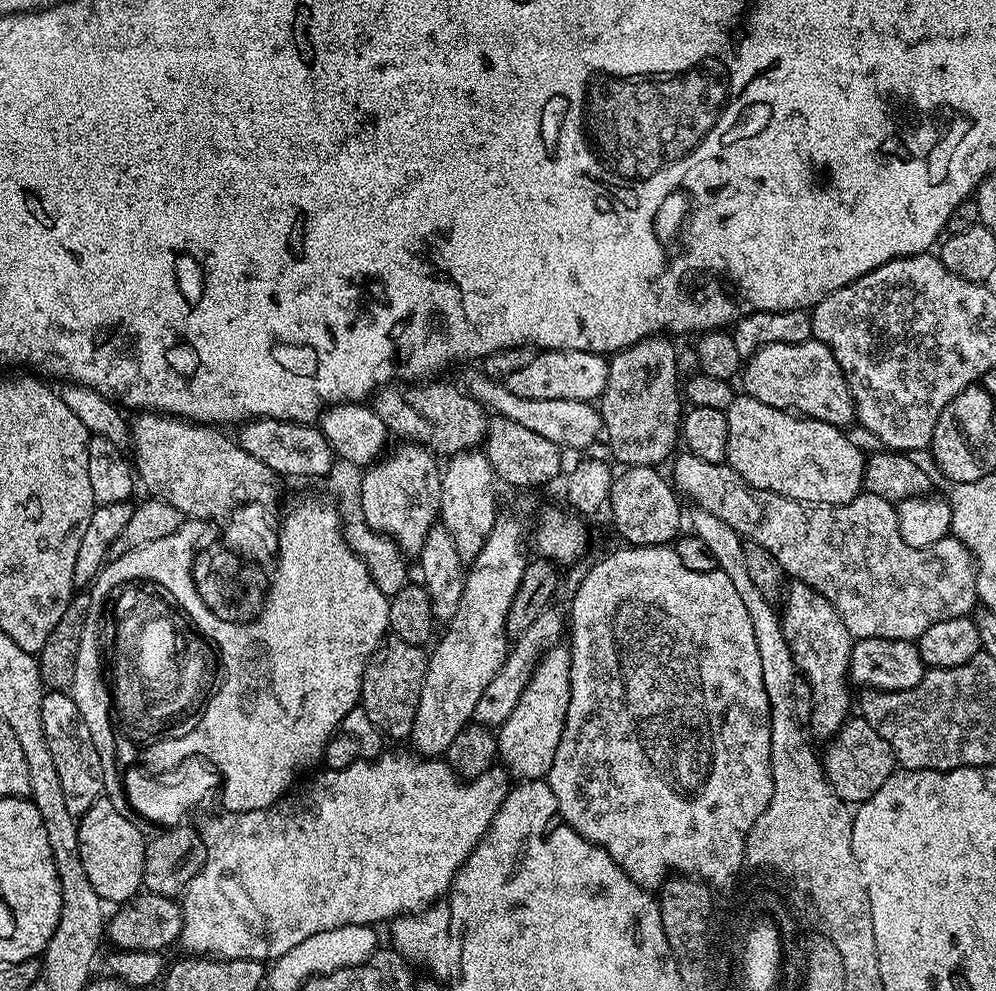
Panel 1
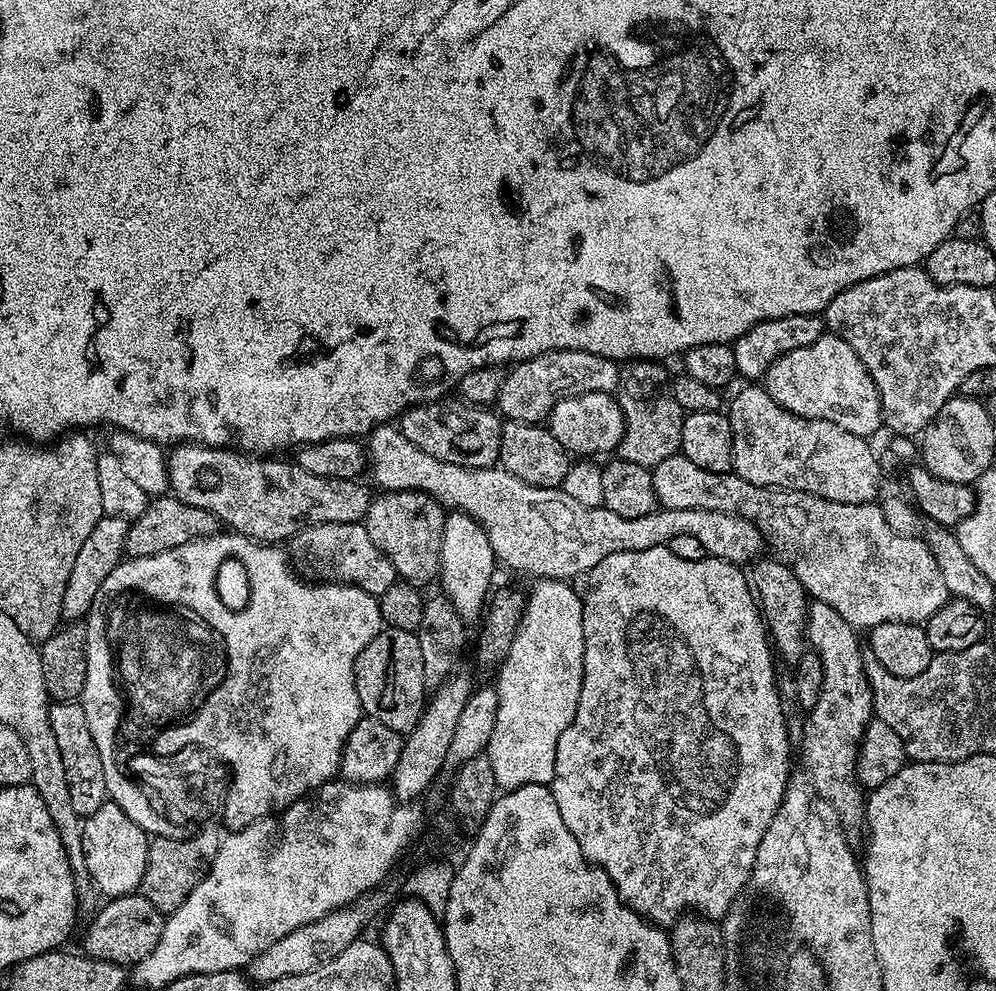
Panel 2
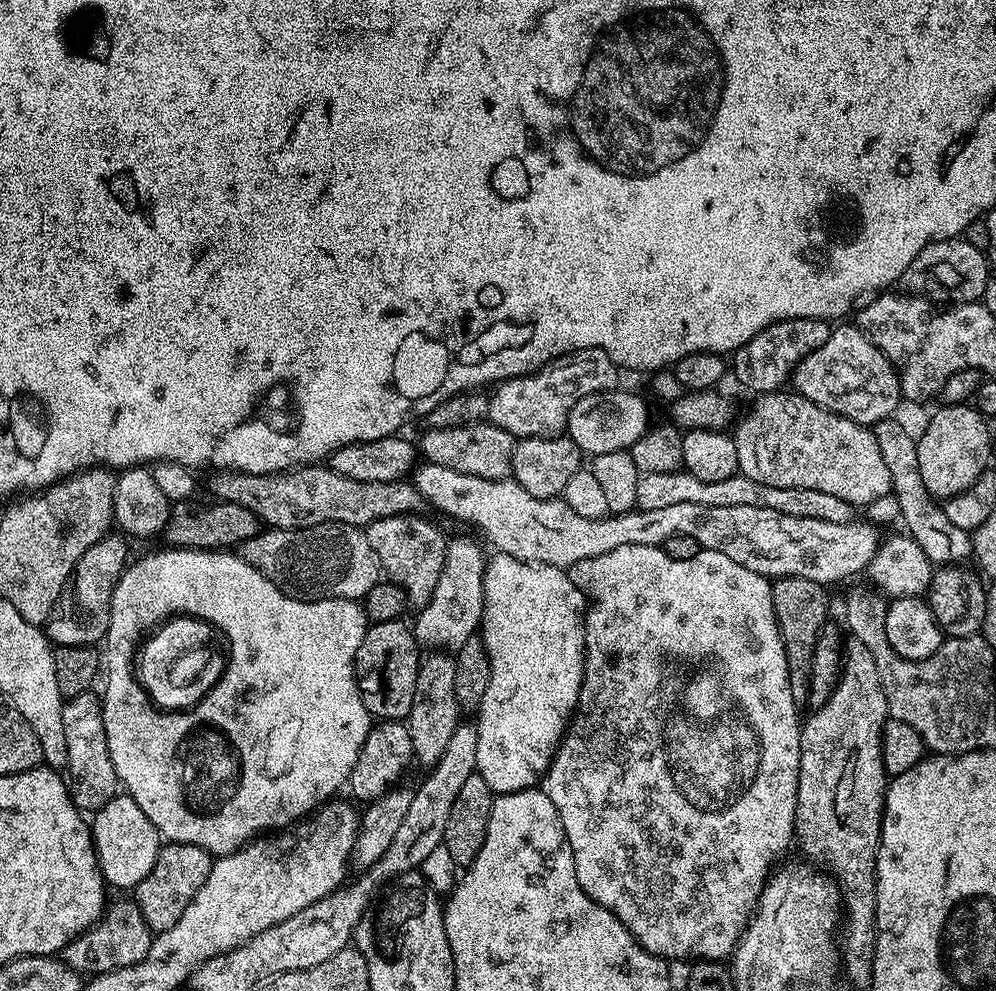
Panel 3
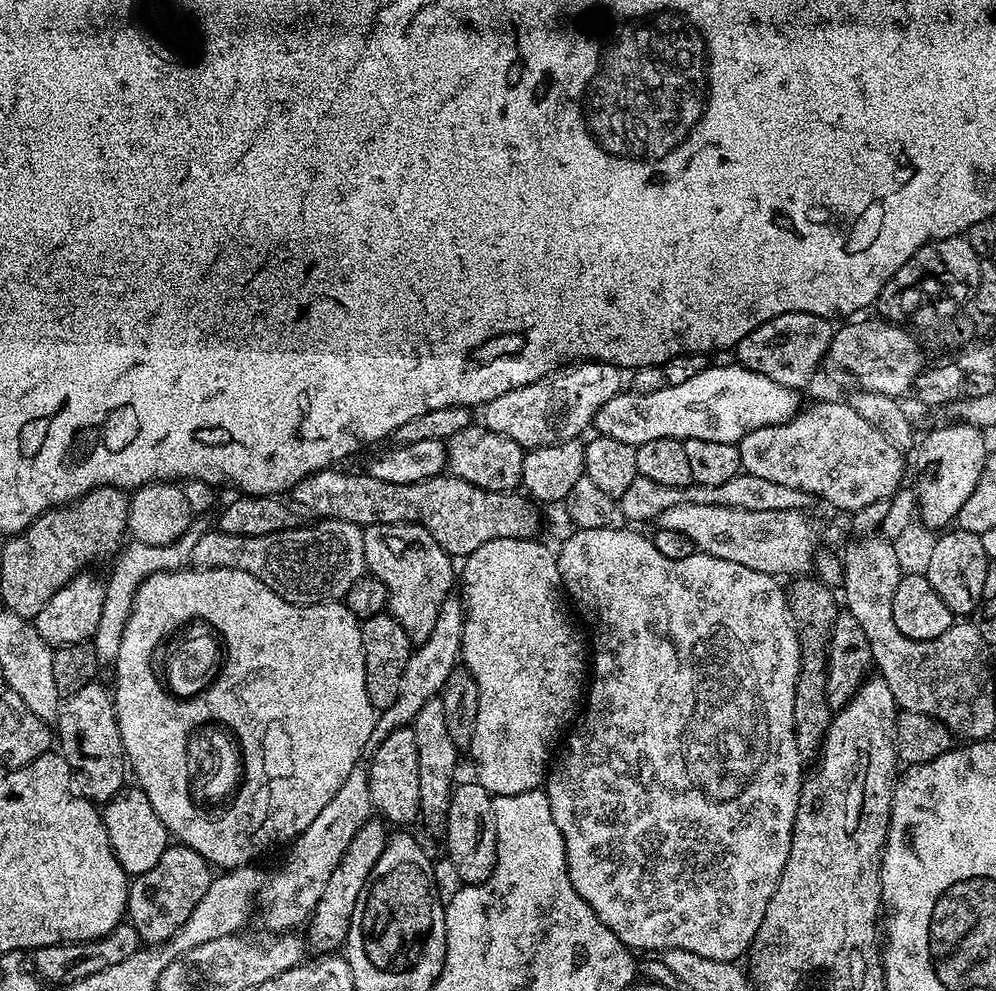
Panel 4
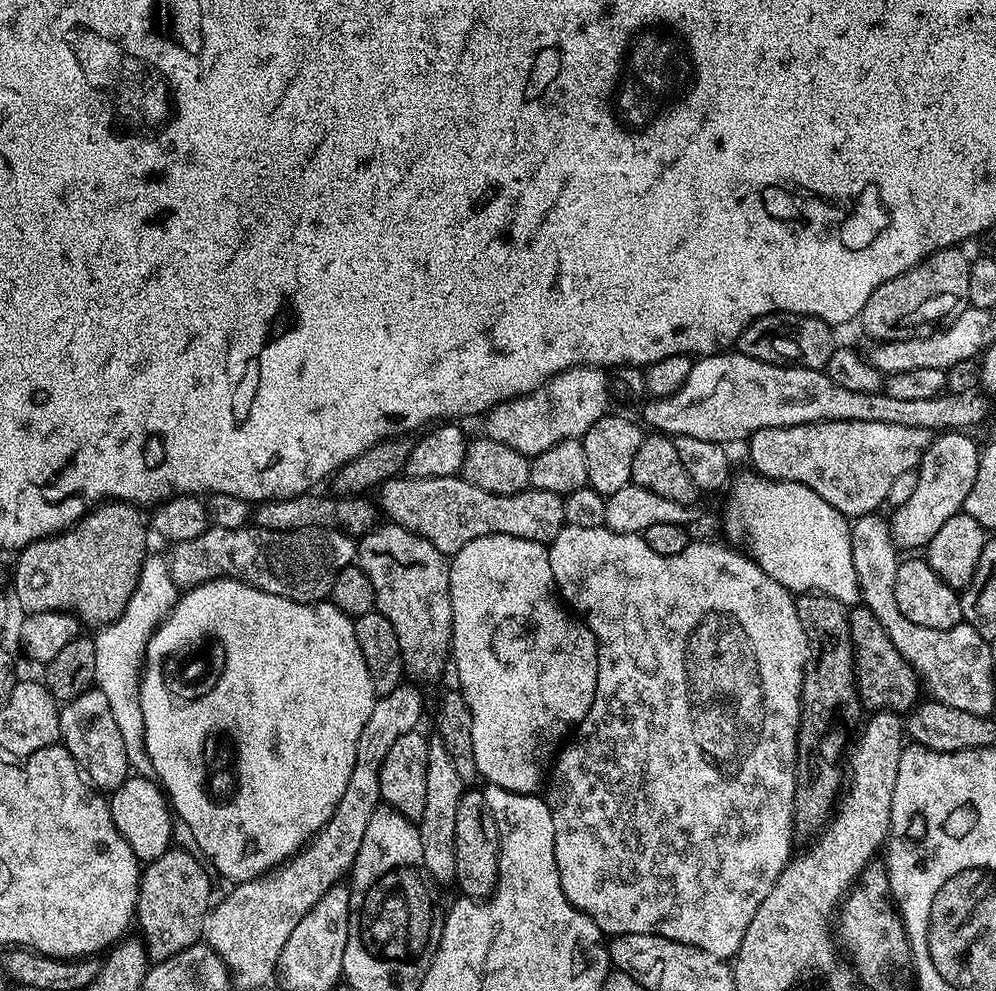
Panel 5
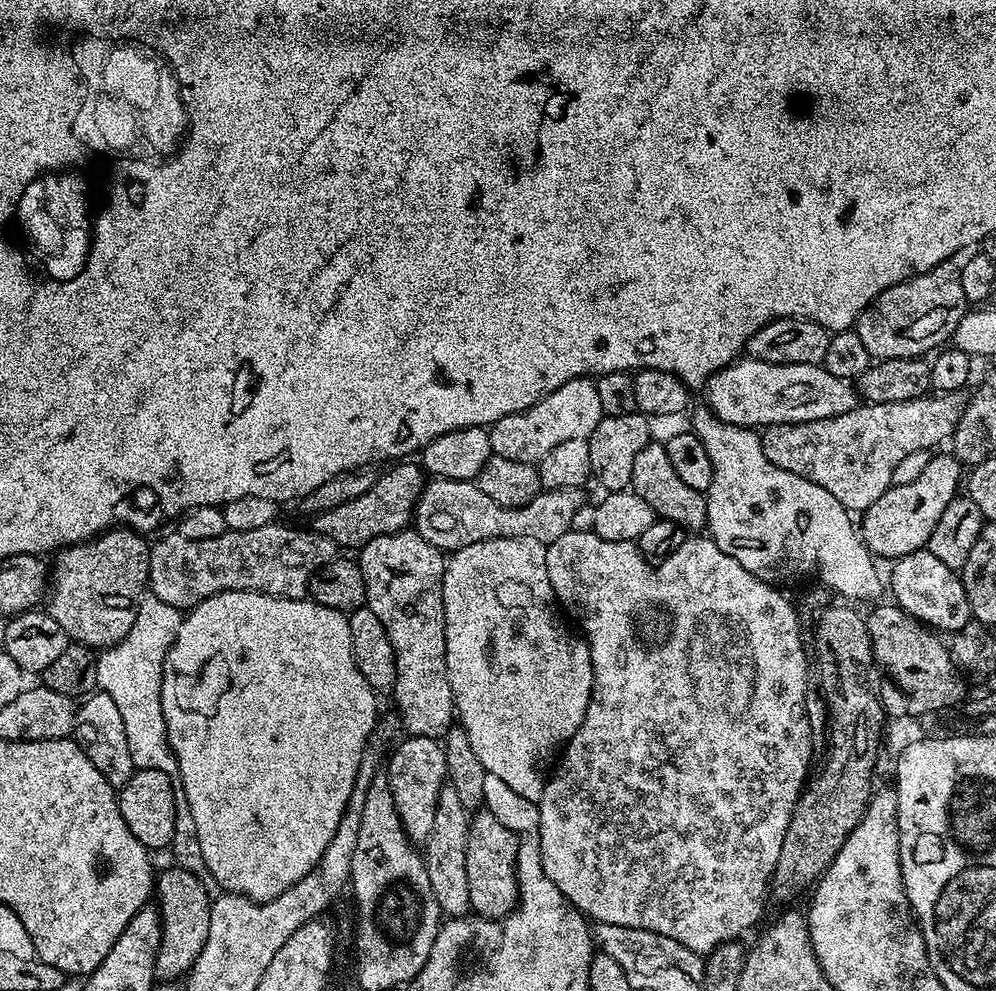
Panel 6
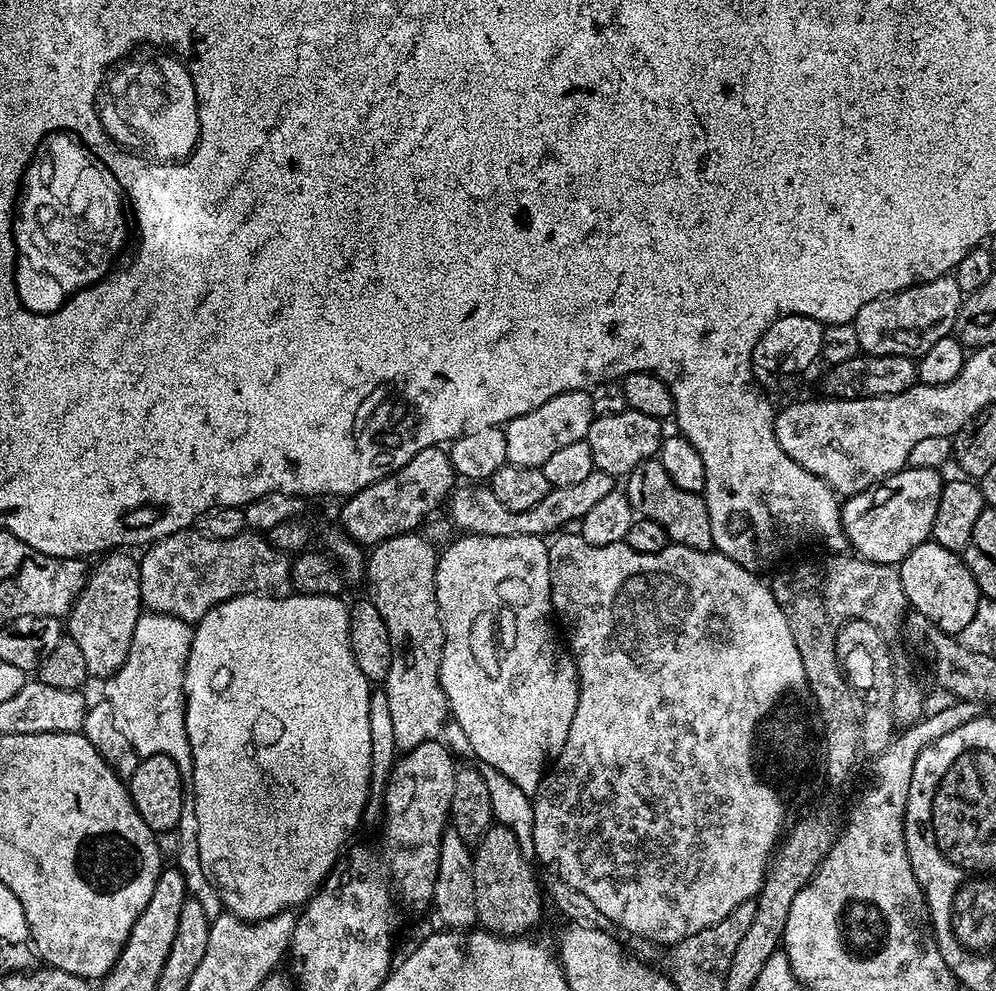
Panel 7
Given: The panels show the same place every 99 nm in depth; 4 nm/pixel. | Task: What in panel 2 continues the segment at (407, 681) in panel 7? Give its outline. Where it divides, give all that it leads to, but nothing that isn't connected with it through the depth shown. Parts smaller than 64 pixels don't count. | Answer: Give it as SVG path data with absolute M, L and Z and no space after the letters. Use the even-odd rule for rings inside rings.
M390 492L373 495L368 502L368 513L363 518L370 542L390 558L397 577L407 584L425 586L437 579L442 550L442 526L446 510L425 492Z

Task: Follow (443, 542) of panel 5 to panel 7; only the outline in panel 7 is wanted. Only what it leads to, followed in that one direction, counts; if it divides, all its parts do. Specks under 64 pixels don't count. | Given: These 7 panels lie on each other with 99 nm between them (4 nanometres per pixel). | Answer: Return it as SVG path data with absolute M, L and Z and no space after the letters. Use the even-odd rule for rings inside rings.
M591 472L582 482L574 486L549 488L546 498L542 502L530 506L530 510L506 510L498 498L494 498L491 487L480 482L468 482L465 488L457 487L447 501L448 516L460 527L459 531L474 536L543 536L551 537L559 533L566 522L580 519L585 516L593 506L606 498L606 494L614 491L614 480L605 472Z

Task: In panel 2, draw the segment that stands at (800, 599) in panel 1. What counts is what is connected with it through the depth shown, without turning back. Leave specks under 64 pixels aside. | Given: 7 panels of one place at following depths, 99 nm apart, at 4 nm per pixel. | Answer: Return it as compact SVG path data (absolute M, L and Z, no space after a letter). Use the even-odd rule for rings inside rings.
M817 600L809 603L807 643L820 659L822 686L818 702L805 715L808 717L802 720L802 731L798 737L798 760L800 756L804 772L808 775L807 783L813 793L836 811L835 819L845 829L856 828L859 824L861 827L866 816L866 800L856 779L856 755L860 753L864 728L874 716L872 687L864 669L865 649L861 637L859 640L856 636L859 636L857 629L846 622L846 618L842 618L834 606L826 606L826 602Z

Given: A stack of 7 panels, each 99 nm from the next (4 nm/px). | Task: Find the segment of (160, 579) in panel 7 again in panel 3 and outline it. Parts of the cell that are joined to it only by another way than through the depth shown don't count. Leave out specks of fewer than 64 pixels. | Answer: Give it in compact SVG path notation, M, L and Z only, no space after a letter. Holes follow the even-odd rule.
M327 520L309 528L268 528L257 531L242 545L244 560L249 569L261 572L278 590L295 600L354 600L363 601L376 584L381 583L382 569L376 551L370 546L367 535L355 524Z

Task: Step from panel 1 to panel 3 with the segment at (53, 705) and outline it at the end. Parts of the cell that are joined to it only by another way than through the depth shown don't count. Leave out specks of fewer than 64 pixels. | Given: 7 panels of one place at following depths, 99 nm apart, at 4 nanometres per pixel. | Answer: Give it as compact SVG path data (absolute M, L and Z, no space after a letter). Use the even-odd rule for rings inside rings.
M89 690L73 696L62 707L62 730L66 734L68 755L66 776L69 776L72 803L84 814L95 814L99 808L106 806L106 802L110 802L110 798L118 795L116 762L113 751L106 746L106 732L102 726L102 700L94 693Z

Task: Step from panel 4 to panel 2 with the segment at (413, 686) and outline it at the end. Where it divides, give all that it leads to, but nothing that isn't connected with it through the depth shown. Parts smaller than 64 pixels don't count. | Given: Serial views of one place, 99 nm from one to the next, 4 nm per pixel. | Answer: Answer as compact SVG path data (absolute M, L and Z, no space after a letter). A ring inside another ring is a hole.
M449 511L442 526L438 584L444 587L441 588L442 595L465 622L476 622L481 619L490 599L492 575L495 574L496 568L498 569L498 561L483 526L473 516L468 516L464 512Z

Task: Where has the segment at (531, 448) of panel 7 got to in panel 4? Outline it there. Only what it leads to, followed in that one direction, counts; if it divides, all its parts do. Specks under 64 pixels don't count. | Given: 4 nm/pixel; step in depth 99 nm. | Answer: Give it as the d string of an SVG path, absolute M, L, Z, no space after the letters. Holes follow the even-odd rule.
M586 360L573 363L571 366L557 367L556 371L550 375L538 378L538 382L508 388L506 394L495 396L489 404L483 405L482 423L485 428L494 430L494 434L502 434L510 438L510 442L518 442L518 446L526 450L583 437L583 432L595 421L596 414L603 404L622 391L620 376L622 376L621 369L614 364L606 364L602 360Z

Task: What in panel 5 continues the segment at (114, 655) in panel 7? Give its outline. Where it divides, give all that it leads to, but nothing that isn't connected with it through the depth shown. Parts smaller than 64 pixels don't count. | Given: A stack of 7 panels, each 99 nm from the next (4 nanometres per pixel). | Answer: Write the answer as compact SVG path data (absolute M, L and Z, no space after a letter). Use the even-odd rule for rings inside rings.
M126 500L97 504L66 531L19 549L17 556L20 557L17 558L16 569L12 572L12 588L16 591L17 602L25 608L23 611L28 614L71 612L84 626L113 624L126 610L126 602L130 602L130 594L134 594L138 586L144 558L149 551L150 532L146 527L146 516L140 512L143 511L137 505L129 504Z

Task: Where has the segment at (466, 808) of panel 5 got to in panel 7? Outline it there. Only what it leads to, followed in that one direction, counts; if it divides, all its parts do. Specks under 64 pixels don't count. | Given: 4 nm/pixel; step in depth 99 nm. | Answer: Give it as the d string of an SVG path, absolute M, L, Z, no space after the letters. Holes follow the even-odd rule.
M493 823L487 834L475 845L472 854L474 866L474 910L479 927L496 936L515 938L531 933L546 908L542 884L532 873L520 839L506 826Z

